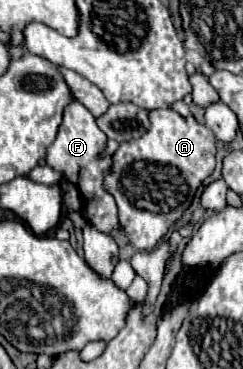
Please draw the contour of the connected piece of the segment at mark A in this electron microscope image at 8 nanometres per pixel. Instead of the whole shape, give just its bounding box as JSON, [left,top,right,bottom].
[104,107,216,251]

